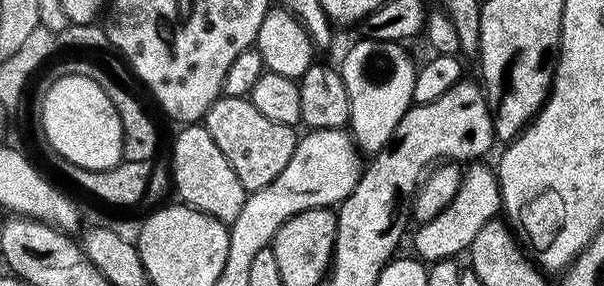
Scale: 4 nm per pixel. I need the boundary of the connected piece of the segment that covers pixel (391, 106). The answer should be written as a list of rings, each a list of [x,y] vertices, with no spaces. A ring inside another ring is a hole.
[[[370,38],[359,41],[345,52],[344,63],[339,63],[338,69],[350,100],[350,133],[355,145],[371,156],[388,143],[394,128],[398,128],[398,120],[414,105],[412,97],[418,66],[412,63],[411,56],[399,42],[377,42]]]

